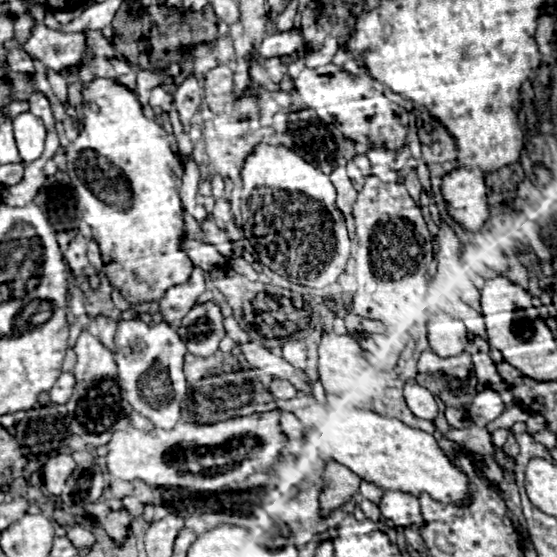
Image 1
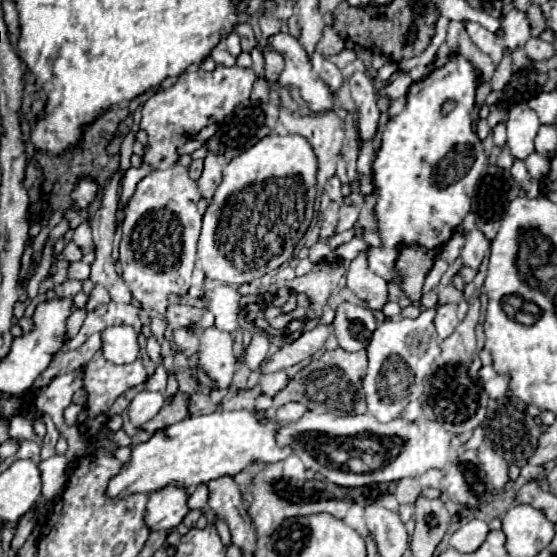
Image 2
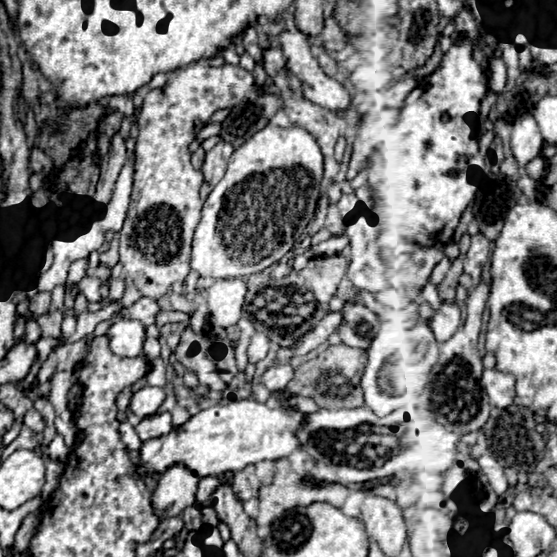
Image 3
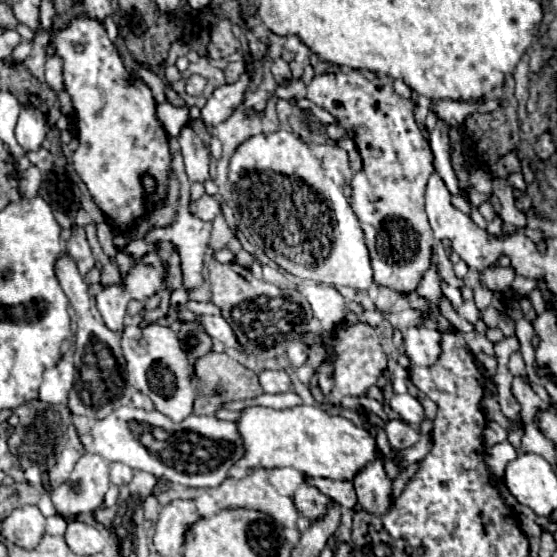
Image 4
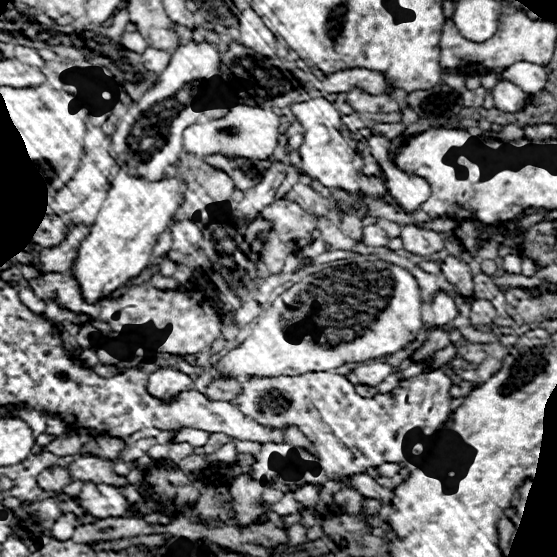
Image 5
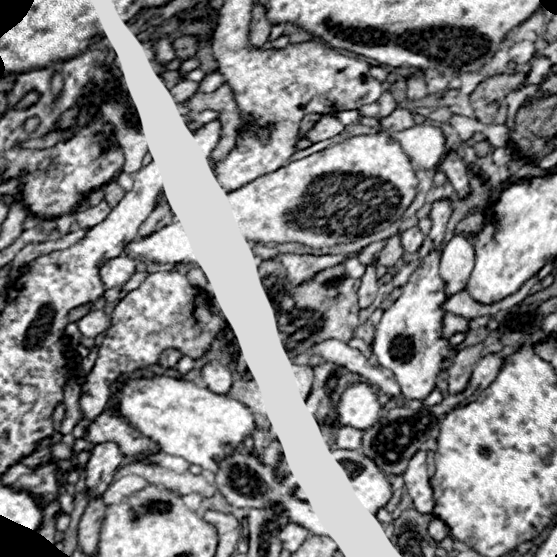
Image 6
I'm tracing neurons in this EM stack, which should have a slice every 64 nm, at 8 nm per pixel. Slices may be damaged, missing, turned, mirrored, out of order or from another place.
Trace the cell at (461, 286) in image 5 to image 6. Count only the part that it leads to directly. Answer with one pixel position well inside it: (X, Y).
(453, 166)

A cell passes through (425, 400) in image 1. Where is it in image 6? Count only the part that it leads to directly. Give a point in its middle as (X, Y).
(90, 326)

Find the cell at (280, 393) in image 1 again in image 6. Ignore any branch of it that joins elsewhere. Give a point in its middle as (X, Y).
(216, 377)

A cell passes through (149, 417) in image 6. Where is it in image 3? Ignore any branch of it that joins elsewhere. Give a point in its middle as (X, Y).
(223, 439)

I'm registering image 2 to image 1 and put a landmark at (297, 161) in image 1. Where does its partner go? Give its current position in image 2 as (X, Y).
(254, 155)

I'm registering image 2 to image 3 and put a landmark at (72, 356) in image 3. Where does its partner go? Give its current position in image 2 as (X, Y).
(72, 363)

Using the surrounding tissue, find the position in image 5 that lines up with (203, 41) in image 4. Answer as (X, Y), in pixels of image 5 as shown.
(527, 291)

